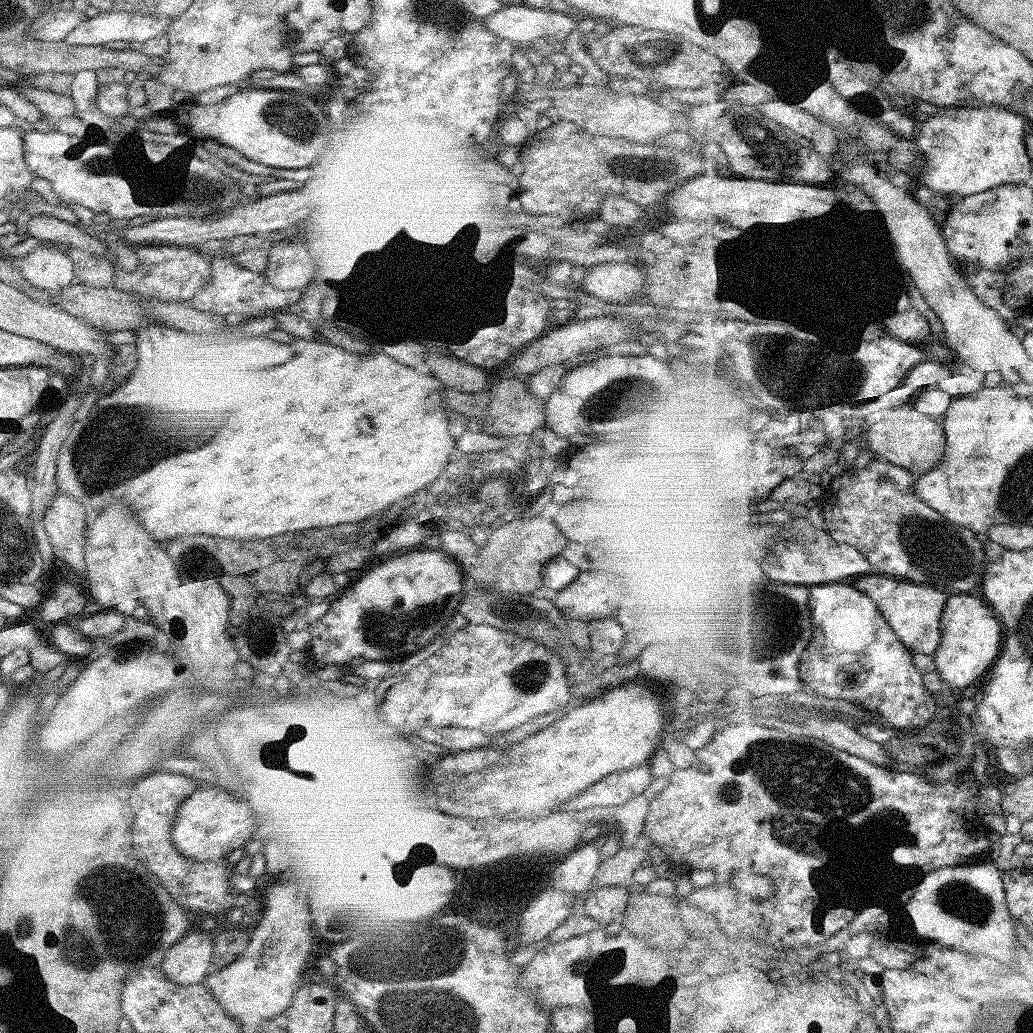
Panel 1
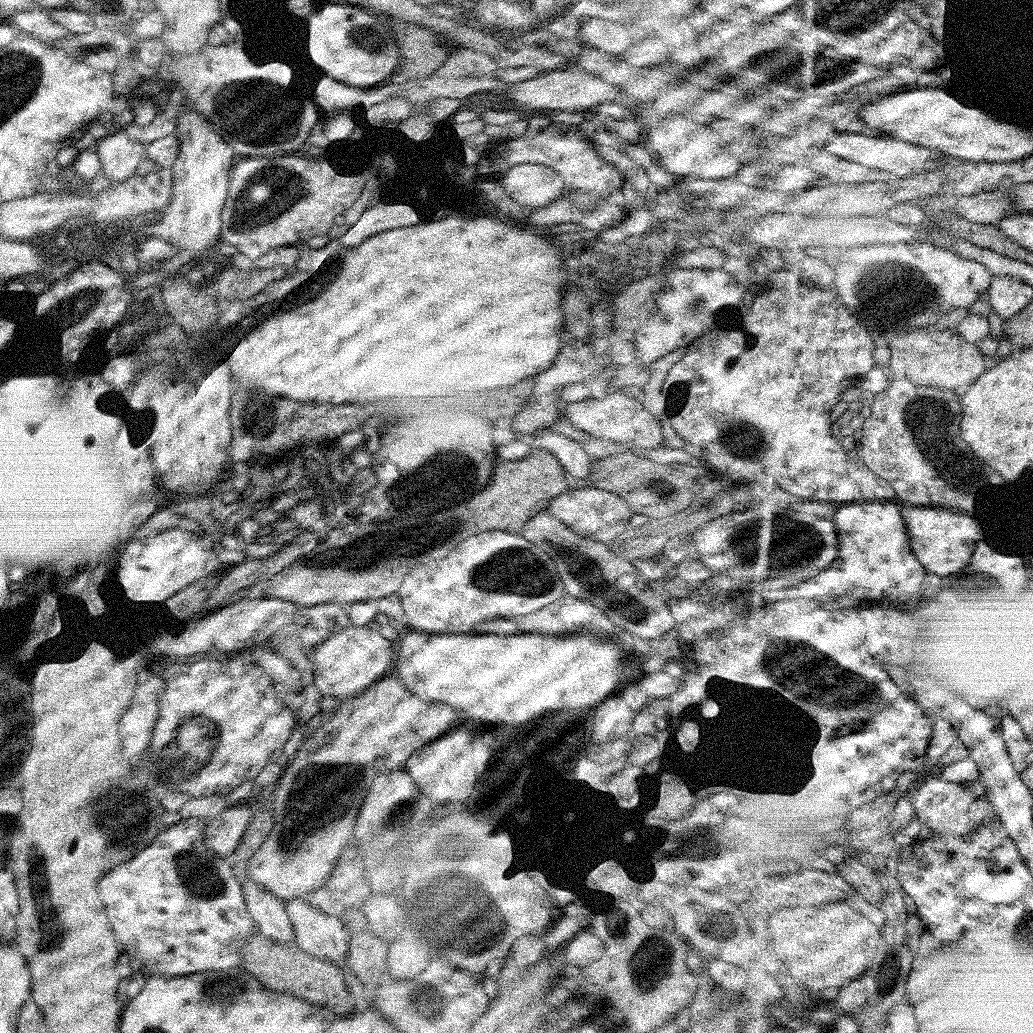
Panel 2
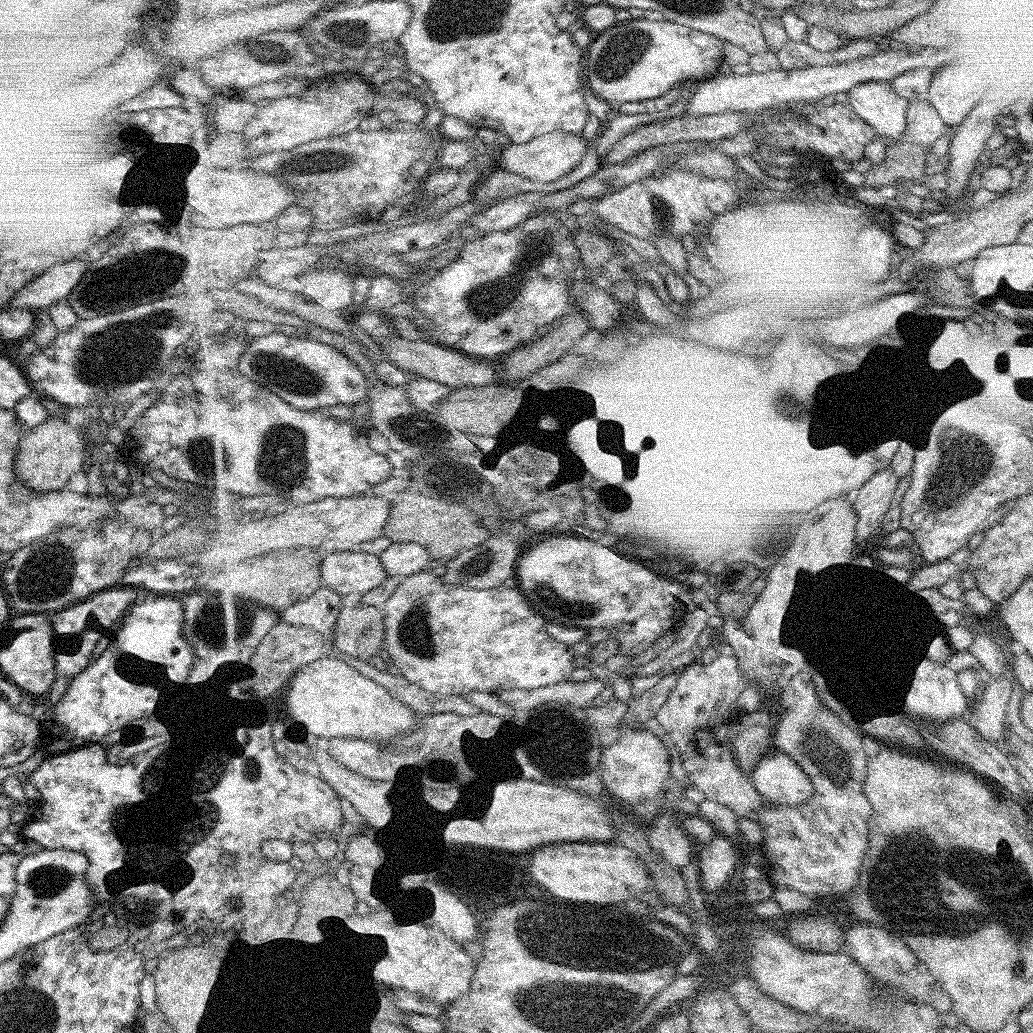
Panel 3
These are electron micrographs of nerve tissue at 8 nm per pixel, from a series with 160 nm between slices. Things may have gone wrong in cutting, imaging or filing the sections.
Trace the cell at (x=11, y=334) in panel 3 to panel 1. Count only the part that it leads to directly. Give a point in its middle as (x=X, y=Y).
(x=911, y=326)

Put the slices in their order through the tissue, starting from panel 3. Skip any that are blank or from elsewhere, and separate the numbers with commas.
3, 1, 2

